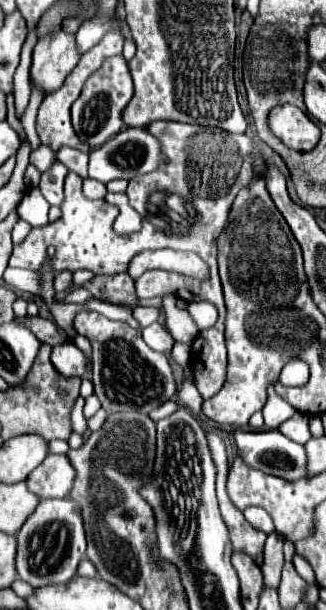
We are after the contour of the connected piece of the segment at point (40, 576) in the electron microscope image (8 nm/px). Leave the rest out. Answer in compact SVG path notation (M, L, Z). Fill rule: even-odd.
M68 497L40 501L34 509L34 515L30 515L30 519L26 519L22 525L22 531L18 531L16 541L16 571L22 581L30 583L32 587L68 583L76 575L76 567L86 551L86 537L78 503Z

